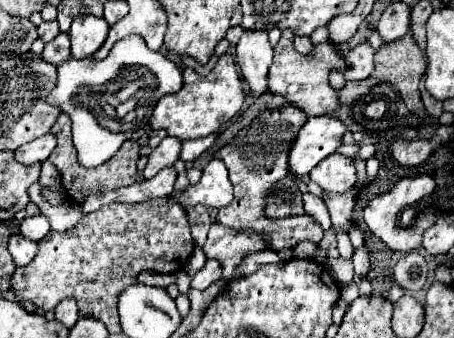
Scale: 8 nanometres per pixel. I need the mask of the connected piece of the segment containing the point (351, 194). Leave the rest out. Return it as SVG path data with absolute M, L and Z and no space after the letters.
M350 189L346 193L324 193L322 199L324 199L324 203L330 211L330 217L332 217L332 229L348 231L352 225L350 215L352 215L352 209L356 203L356 191Z

